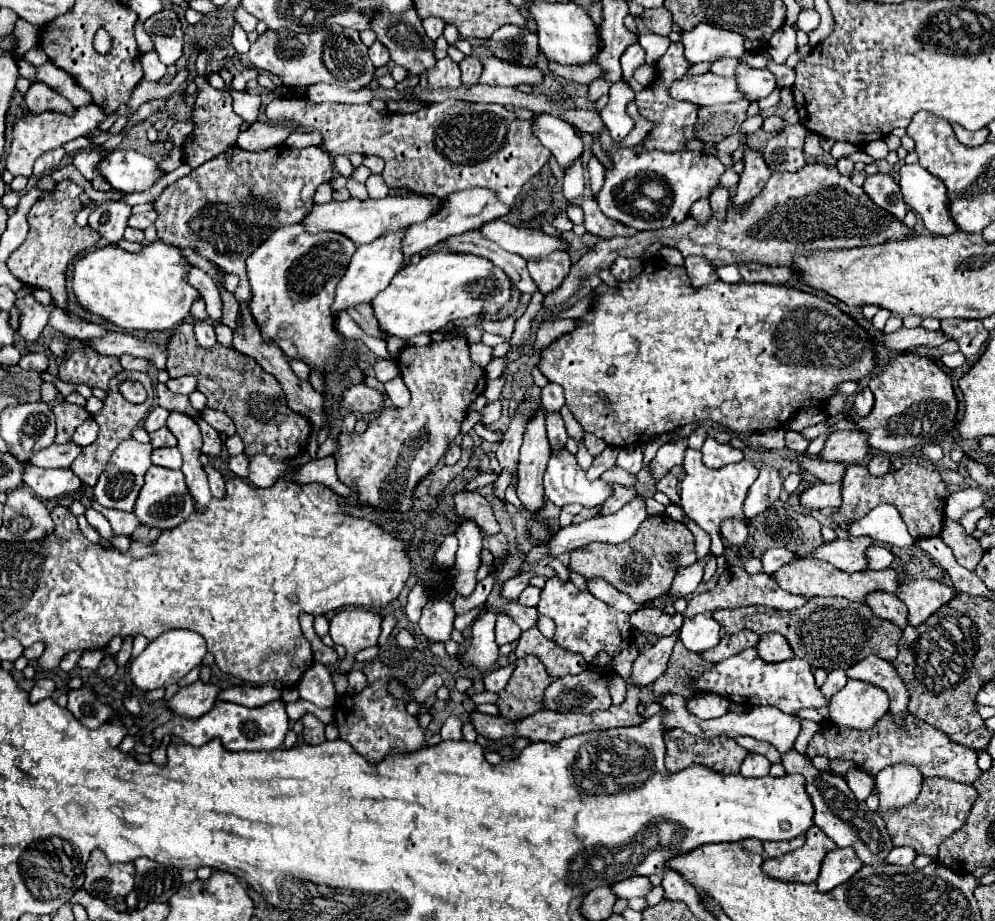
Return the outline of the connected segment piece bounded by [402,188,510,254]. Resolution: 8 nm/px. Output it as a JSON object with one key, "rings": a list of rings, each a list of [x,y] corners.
{"rings":[[[472,188],[472,190],[462,190],[462,192],[454,192],[454,194],[448,194],[444,198],[444,206],[442,210],[438,210],[438,214],[434,214],[434,218],[426,220],[426,222],[420,222],[420,224],[414,224],[406,230],[404,234],[404,240],[402,240],[402,250],[404,252],[422,252],[442,240],[446,240],[448,236],[454,236],[454,234],[464,234],[468,230],[476,230],[480,228],[484,222],[488,220],[494,220],[494,218],[500,218],[504,214],[508,214],[510,208],[502,202],[498,202],[498,198],[494,196],[492,190],[484,190],[484,188]]]}

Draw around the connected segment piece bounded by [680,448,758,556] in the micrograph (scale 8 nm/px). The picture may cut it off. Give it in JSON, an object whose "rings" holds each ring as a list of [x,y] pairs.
{"rings":[[[694,448],[686,450],[686,458],[684,458],[684,478],[680,482],[680,506],[684,508],[684,512],[704,530],[710,534],[712,538],[712,552],[716,556],[722,554],[722,534],[720,534],[720,526],[726,518],[738,518],[738,520],[746,520],[746,516],[742,514],[742,506],[744,506],[744,498],[748,492],[748,486],[752,486],[752,482],[758,478],[758,470],[752,462],[742,460],[738,464],[728,464],[724,468],[708,468],[702,462],[702,454]]]}

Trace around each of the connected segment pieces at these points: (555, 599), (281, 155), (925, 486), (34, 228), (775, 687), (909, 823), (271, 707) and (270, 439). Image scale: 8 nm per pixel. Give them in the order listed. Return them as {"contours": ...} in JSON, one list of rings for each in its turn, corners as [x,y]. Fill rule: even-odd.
{"contours":[[[[558,576],[550,578],[540,594],[538,612],[556,622],[554,642],[566,650],[580,652],[586,662],[590,662],[598,652],[608,652],[616,656],[630,644],[630,624],[628,614],[614,610],[606,602],[594,598],[590,592],[580,592],[572,582],[562,584]]],[[[230,146],[224,154],[166,186],[162,194],[154,202],[150,202],[160,214],[156,220],[158,238],[180,248],[192,248],[200,256],[218,264],[224,272],[234,272],[240,278],[246,278],[246,258],[268,238],[274,228],[278,228],[278,224],[302,222],[306,214],[310,214],[310,210],[314,208],[312,196],[316,188],[324,180],[332,180],[332,176],[332,160],[320,146],[308,146],[302,150],[278,146],[264,152],[244,152],[238,146]]],[[[914,462],[904,464],[894,474],[888,472],[886,476],[880,476],[880,478],[874,478],[872,474],[868,474],[864,464],[848,464],[846,474],[842,478],[842,506],[830,514],[830,520],[836,524],[858,520],[858,518],[866,516],[878,504],[888,502],[900,510],[900,514],[908,526],[908,532],[914,540],[932,538],[932,536],[940,536],[942,522],[944,522],[944,506],[946,506],[948,496],[950,496],[950,492],[948,492],[948,486],[944,484],[940,472],[928,470]]],[[[62,180],[56,184],[54,190],[44,190],[40,200],[30,208],[28,212],[28,224],[30,232],[24,240],[24,244],[14,250],[8,258],[10,272],[24,284],[30,284],[32,288],[44,288],[52,294],[52,300],[56,308],[66,310],[68,306],[68,294],[66,294],[66,270],[68,264],[84,250],[90,250],[98,246],[100,236],[98,232],[90,230],[90,226],[78,226],[76,216],[82,210],[80,194],[84,192],[82,186],[78,186],[72,180]]],[[[748,648],[742,654],[736,654],[720,664],[714,664],[712,670],[708,670],[698,682],[696,686],[702,692],[714,692],[720,694],[724,698],[728,698],[730,702],[742,704],[742,706],[776,706],[786,714],[794,714],[802,708],[818,708],[818,706],[826,706],[828,700],[820,694],[816,682],[814,682],[814,674],[812,674],[812,666],[808,662],[802,662],[800,658],[792,658],[792,660],[784,660],[784,662],[776,662],[776,664],[768,664],[764,662],[756,648]]],[[[942,778],[924,780],[922,792],[914,804],[910,804],[894,814],[888,814],[884,818],[892,844],[908,846],[916,854],[926,854],[936,860],[940,844],[962,828],[962,824],[970,816],[970,810],[972,810],[972,804],[976,798],[978,798],[978,792],[974,790],[974,786],[966,786],[966,784],[942,780]]],[[[274,700],[260,708],[246,708],[232,702],[218,702],[210,712],[202,718],[174,718],[153,730],[154,743],[152,749],[157,749],[167,734],[176,734],[184,742],[192,746],[202,746],[212,738],[220,738],[226,750],[266,750],[272,752],[284,744],[284,736],[290,730],[290,720],[286,714],[286,704],[282,700]]],[[[180,324],[174,328],[174,334],[168,342],[166,370],[170,378],[184,374],[198,378],[198,390],[206,394],[208,408],[226,412],[232,418],[236,434],[242,438],[248,456],[266,454],[274,462],[286,462],[296,454],[302,454],[302,450],[306,452],[308,438],[312,434],[310,420],[290,410],[278,380],[262,370],[254,358],[246,358],[244,354],[238,354],[238,350],[224,348],[220,344],[216,344],[214,350],[206,350],[196,342],[192,324]]]]}

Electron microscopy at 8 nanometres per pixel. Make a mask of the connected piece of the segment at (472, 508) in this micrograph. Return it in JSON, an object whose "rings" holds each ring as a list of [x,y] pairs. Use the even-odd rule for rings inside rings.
{"rings":[[[468,490],[456,492],[454,504],[456,504],[456,514],[460,518],[476,520],[486,536],[500,534],[500,524],[492,514],[490,502],[480,492],[468,492]]]}

